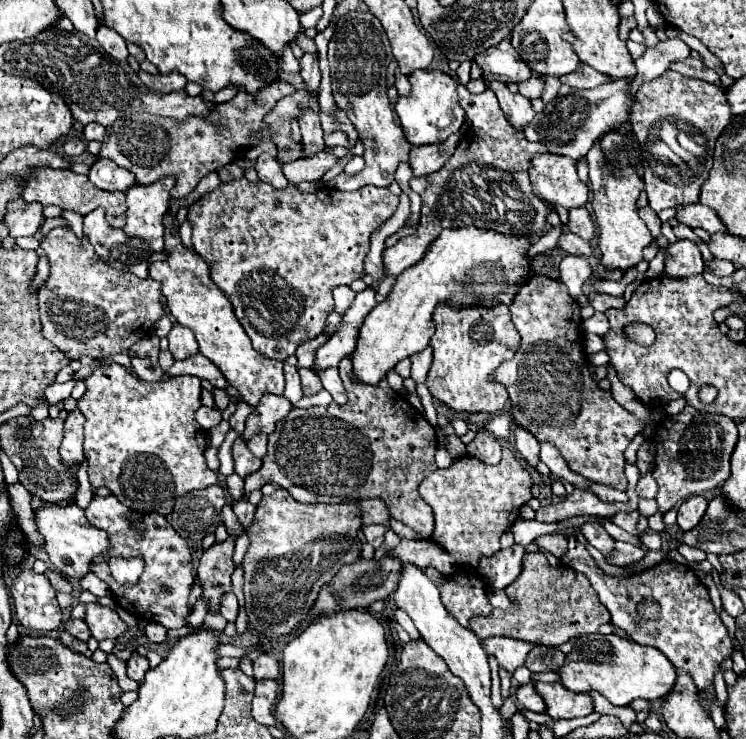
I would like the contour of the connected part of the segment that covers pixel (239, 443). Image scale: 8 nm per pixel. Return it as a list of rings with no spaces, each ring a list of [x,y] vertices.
[[[240,437],[234,441],[232,457],[234,457],[234,463],[236,463],[234,471],[236,471],[240,477],[246,477],[246,475],[258,471],[260,465],[262,465],[262,459],[258,459],[256,455],[252,455],[252,451],[248,451],[246,443],[244,443]]]

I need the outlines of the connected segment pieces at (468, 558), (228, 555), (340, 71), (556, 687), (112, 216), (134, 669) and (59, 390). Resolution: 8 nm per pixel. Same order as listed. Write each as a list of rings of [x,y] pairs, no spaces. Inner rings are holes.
[[[502,449],[502,461],[498,465],[486,465],[476,457],[454,459],[450,467],[432,471],[420,483],[418,491],[420,491],[420,497],[434,511],[432,541],[440,545],[450,557],[454,557],[460,565],[476,567],[482,555],[494,555],[500,549],[500,535],[514,525],[514,521],[520,515],[520,507],[532,499],[532,477],[510,449]]]
[[[228,535],[226,541],[216,541],[208,547],[200,559],[196,577],[200,579],[202,597],[208,601],[208,613],[220,613],[222,595],[232,591],[230,575],[234,571],[232,555],[234,555],[234,535]]]
[[[344,15],[344,19],[338,19],[336,33],[328,45],[328,61],[332,69],[334,101],[354,123],[364,143],[366,159],[366,167],[358,175],[350,177],[346,173],[340,173],[336,179],[331,180],[329,186],[346,192],[356,191],[368,184],[388,187],[394,181],[398,163],[408,161],[410,145],[394,119],[386,95],[386,67],[392,61],[392,51],[384,29],[378,29],[378,19],[374,15]]]
[[[532,683],[540,697],[546,701],[546,713],[552,719],[574,719],[592,713],[592,699],[588,695],[576,695],[574,691],[564,691],[560,683]]]
[[[36,167],[36,171],[32,171],[30,177],[24,179],[20,197],[24,201],[38,201],[42,205],[58,205],[62,209],[70,209],[70,211],[76,211],[76,213],[82,213],[82,215],[90,213],[96,207],[102,207],[106,211],[106,221],[112,227],[124,227],[124,219],[126,219],[126,199],[124,199],[124,193],[102,191],[96,185],[92,185],[86,175],[72,173],[70,169]]]
[[[132,653],[132,657],[126,661],[126,669],[128,669],[128,677],[140,683],[148,671],[148,659],[138,653]]]
[[[70,379],[66,385],[52,383],[52,387],[48,387],[48,391],[44,391],[44,393],[46,393],[46,399],[48,399],[48,403],[50,403],[50,405],[56,405],[56,403],[60,403],[60,401],[64,399],[64,393],[70,393],[70,391],[74,389],[74,385],[76,385],[76,383],[78,383],[76,379]]]

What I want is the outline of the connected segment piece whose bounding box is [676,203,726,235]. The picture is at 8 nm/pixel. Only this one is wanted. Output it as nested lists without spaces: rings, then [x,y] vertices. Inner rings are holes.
[[[692,203],[688,207],[676,207],[676,219],[692,229],[702,227],[710,235],[718,233],[718,231],[726,231],[722,221],[718,219],[718,215],[710,207],[704,207],[700,203]]]

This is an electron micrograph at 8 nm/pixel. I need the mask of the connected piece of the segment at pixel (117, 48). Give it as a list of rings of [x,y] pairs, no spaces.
[[[100,25],[96,31],[96,41],[102,45],[102,49],[112,55],[118,61],[126,61],[128,59],[128,49],[126,49],[126,41],[112,29]]]

